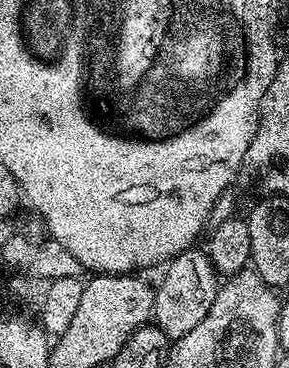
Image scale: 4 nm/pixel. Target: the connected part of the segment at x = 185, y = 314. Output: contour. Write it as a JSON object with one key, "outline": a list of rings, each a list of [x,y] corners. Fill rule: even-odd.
{"outline":[[[199,248],[182,250],[176,258],[166,263],[164,270],[167,271],[164,272],[159,286],[157,282],[154,287],[153,322],[154,325],[159,326],[167,339],[174,340],[185,336],[185,332],[193,332],[193,328],[197,328],[197,324],[205,320],[209,308],[213,308],[213,300],[219,291],[221,278],[215,273],[206,253]]]}

